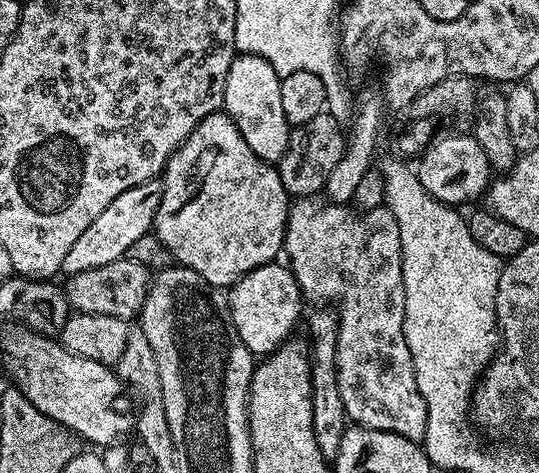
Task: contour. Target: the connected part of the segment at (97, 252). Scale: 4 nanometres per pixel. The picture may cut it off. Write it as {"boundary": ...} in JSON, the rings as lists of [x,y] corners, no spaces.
{"boundary":[[[144,180],[139,186],[131,186],[131,190],[123,190],[83,234],[75,241],[75,246],[67,253],[64,271],[72,274],[83,270],[95,270],[99,266],[107,266],[107,262],[115,262],[126,255],[128,248],[133,248],[145,235],[150,235],[153,219],[159,210],[159,202],[163,202],[163,186],[161,180]]]}

